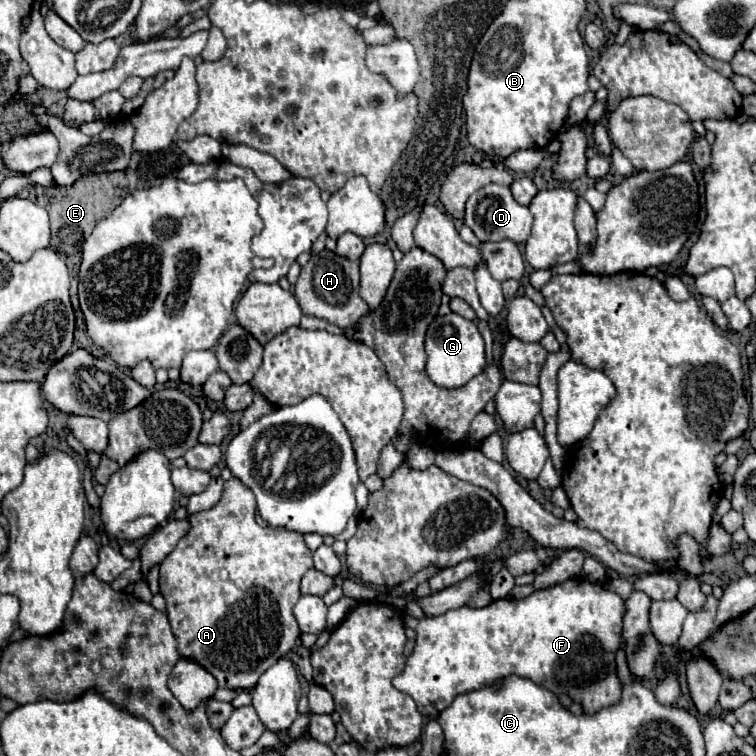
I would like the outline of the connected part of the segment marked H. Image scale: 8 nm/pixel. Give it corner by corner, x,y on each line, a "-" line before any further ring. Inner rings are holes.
322,250
320,254
312,256
308,264
302,268
300,278
294,286
294,296
302,308
304,314
324,318
330,324
336,324
338,328
346,332
358,332
358,322
370,312
368,304
360,298
358,290
352,290
350,280
350,260
342,258
330,250

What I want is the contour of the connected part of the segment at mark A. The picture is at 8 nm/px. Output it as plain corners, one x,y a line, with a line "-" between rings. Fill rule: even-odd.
234,476
224,482
218,504
210,510
190,514
188,522
190,530
160,564
160,594
166,600
166,614
178,640
178,654
206,668
218,680
218,688
252,690
258,678
278,658
286,656
300,638
292,608
300,598
300,578
312,568
312,552
298,532
258,526
256,498

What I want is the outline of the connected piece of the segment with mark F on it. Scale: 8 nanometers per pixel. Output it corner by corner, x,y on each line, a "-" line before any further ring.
572,578
562,584
534,590
522,600
504,598
494,600
484,608
456,608
440,616
414,620
410,624
416,630
416,646
406,660
404,670
392,680
392,684
414,698
420,714
436,718
458,694
492,684
498,678
516,674
530,678
532,682
552,690
554,694
568,694
574,702
584,706
586,714
612,706
620,700
620,680
616,676
616,652
620,646
624,600
608,592
602,584
592,584
584,578

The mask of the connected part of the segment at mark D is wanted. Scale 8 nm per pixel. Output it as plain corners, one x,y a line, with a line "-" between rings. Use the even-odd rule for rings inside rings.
488,184
474,192
466,202
464,212
464,226
468,226
480,242
492,242
492,240
512,240
514,244
526,242
532,228
532,214
526,206
520,206
514,198
508,186

